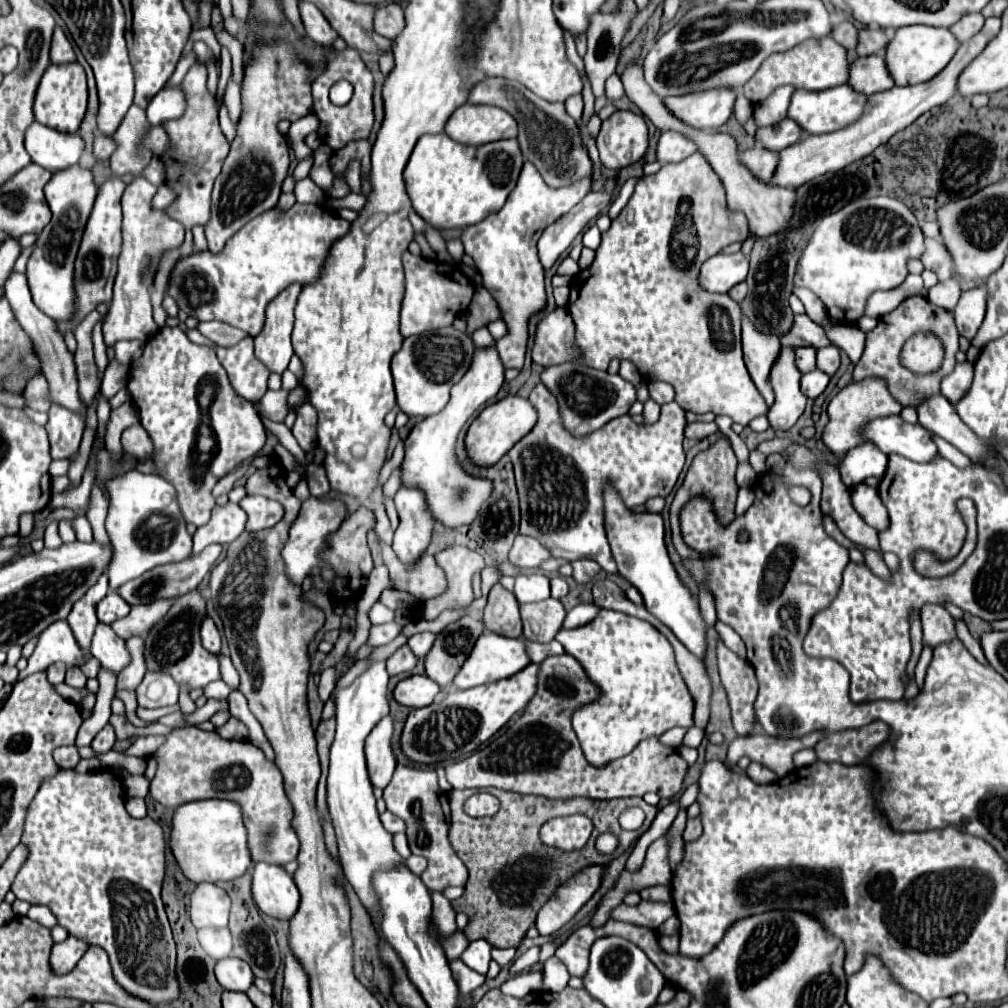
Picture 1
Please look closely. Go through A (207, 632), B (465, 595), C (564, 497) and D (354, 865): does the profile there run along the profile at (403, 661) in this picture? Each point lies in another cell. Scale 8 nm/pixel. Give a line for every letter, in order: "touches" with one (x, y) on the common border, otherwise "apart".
A: apart
B: apart
C: apart
D: touches (386, 669)

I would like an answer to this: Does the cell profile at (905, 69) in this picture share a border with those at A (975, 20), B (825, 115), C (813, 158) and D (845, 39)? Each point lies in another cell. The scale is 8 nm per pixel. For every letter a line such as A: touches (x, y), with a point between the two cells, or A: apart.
A: touches (954, 35)
B: apart
C: touches (929, 79)
D: apart

